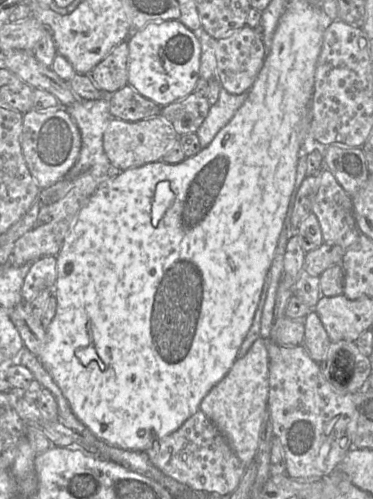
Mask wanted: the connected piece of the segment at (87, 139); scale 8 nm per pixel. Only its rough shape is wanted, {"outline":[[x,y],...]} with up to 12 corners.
{"outline":[[108,96],[63,108],[82,141],[66,177],[108,164],[103,134],[111,118]]}

